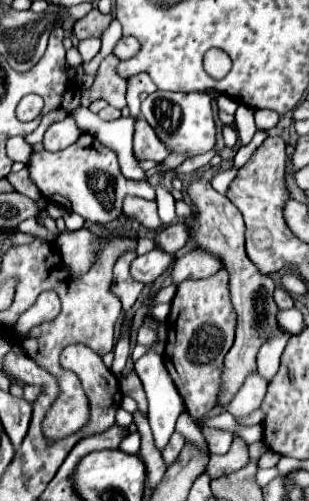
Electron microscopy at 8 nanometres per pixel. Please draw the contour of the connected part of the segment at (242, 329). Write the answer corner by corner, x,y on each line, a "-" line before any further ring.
193,179
189,185
189,197
195,203
197,215
193,219
187,219
185,223
191,225
191,239
199,245
209,249
213,255
221,257
225,263
225,269
231,279
231,297
237,311
237,335
235,343
225,359
225,373
223,373
223,389
219,405
229,403
229,399
235,397
239,387
243,385
245,377
253,373
255,367
255,355
263,341
269,337
273,329
277,329
277,311
279,307
273,301
275,283
271,277
259,273
259,269
249,261
245,253
245,239
243,239
243,217
239,209
221,193
217,193
209,181
205,179

